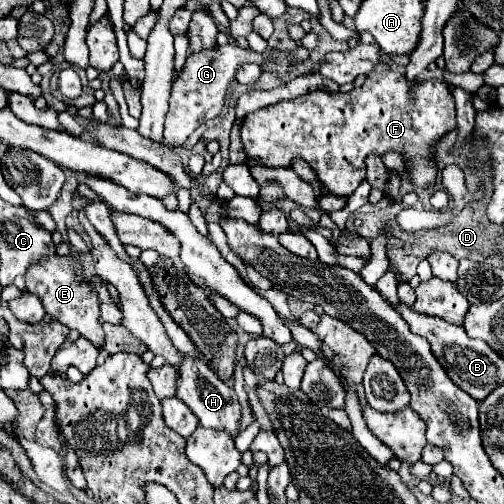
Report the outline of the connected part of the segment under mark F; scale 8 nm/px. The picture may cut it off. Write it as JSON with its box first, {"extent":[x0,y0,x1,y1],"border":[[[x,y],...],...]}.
{"extent":[241,70,457,196],"border":[[[373,70],[373,72],[369,72],[367,78],[371,78],[371,86],[363,84],[361,88],[353,88],[349,94],[315,90],[315,92],[307,92],[307,94],[303,94],[303,96],[297,96],[297,98],[293,98],[293,100],[281,100],[281,102],[277,102],[277,104],[271,104],[271,106],[247,114],[245,120],[243,120],[243,126],[241,126],[241,140],[243,140],[245,154],[247,154],[249,158],[253,158],[257,164],[265,166],[265,168],[291,168],[291,164],[293,164],[295,158],[303,158],[303,160],[313,168],[313,172],[317,174],[319,182],[321,182],[331,194],[335,194],[335,196],[351,196],[351,194],[357,190],[357,186],[365,180],[365,168],[367,168],[367,166],[365,166],[365,158],[367,158],[369,154],[381,156],[381,154],[393,150],[393,152],[399,152],[399,154],[403,156],[403,160],[407,162],[407,166],[409,166],[409,178],[411,178],[411,182],[413,182],[415,186],[419,186],[419,188],[433,188],[433,184],[437,182],[437,164],[435,164],[435,160],[433,160],[433,146],[435,146],[445,134],[449,134],[451,130],[455,130],[455,126],[457,126],[457,122],[455,122],[455,102],[453,102],[453,94],[451,94],[449,86],[447,86],[445,82],[441,82],[441,80],[435,80],[435,78],[433,78],[433,80],[423,80],[423,82],[409,82],[403,74],[399,74],[399,72],[395,72],[395,70]]]}

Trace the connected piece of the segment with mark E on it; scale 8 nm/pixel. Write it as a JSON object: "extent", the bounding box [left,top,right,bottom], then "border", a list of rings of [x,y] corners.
{"extent":[25,254,103,350],"border":[[[51,254],[49,258],[39,258],[29,266],[25,272],[25,284],[27,290],[37,294],[43,300],[43,306],[49,316],[53,316],[57,322],[65,324],[71,330],[77,330],[83,338],[87,338],[93,346],[99,350],[103,348],[103,326],[99,318],[99,302],[97,302],[97,292],[89,286],[87,276],[83,274],[83,262],[79,254]]]}

